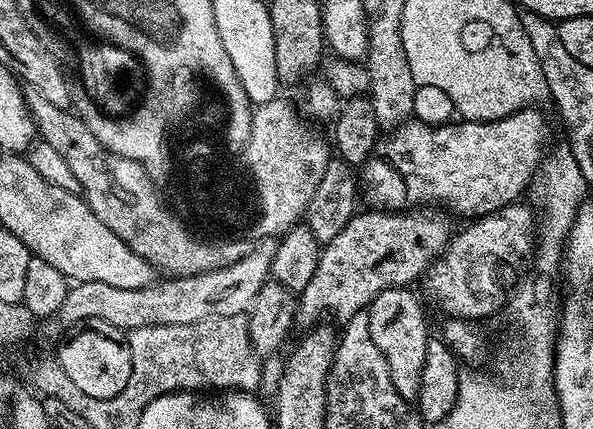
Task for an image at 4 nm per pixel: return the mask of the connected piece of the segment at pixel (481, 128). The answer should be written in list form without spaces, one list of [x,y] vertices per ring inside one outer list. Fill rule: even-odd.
[[[539,107],[520,109],[496,121],[455,119],[446,125],[426,125],[414,119],[406,121],[390,130],[389,135],[384,136],[375,146],[369,160],[361,166],[365,197],[372,201],[372,206],[384,211],[402,210],[406,206],[403,204],[411,200],[419,207],[442,207],[452,214],[460,213],[467,217],[463,219],[484,217],[506,205],[516,204],[522,198],[519,196],[528,192],[548,152],[547,136],[550,133],[551,125]]]

